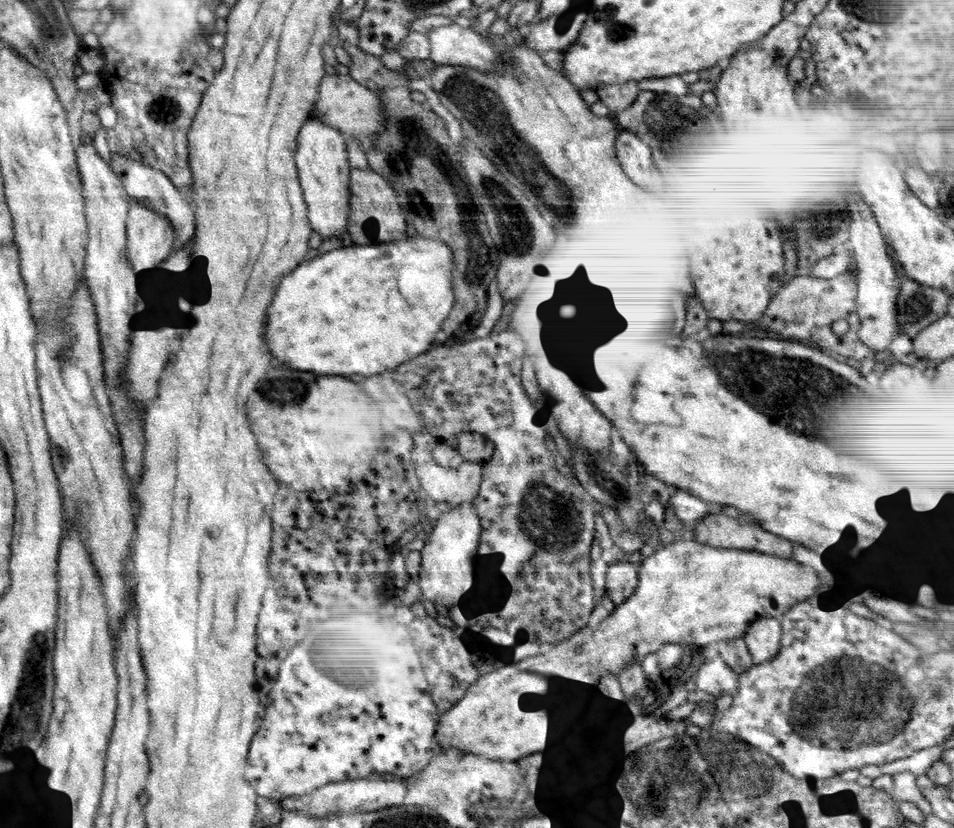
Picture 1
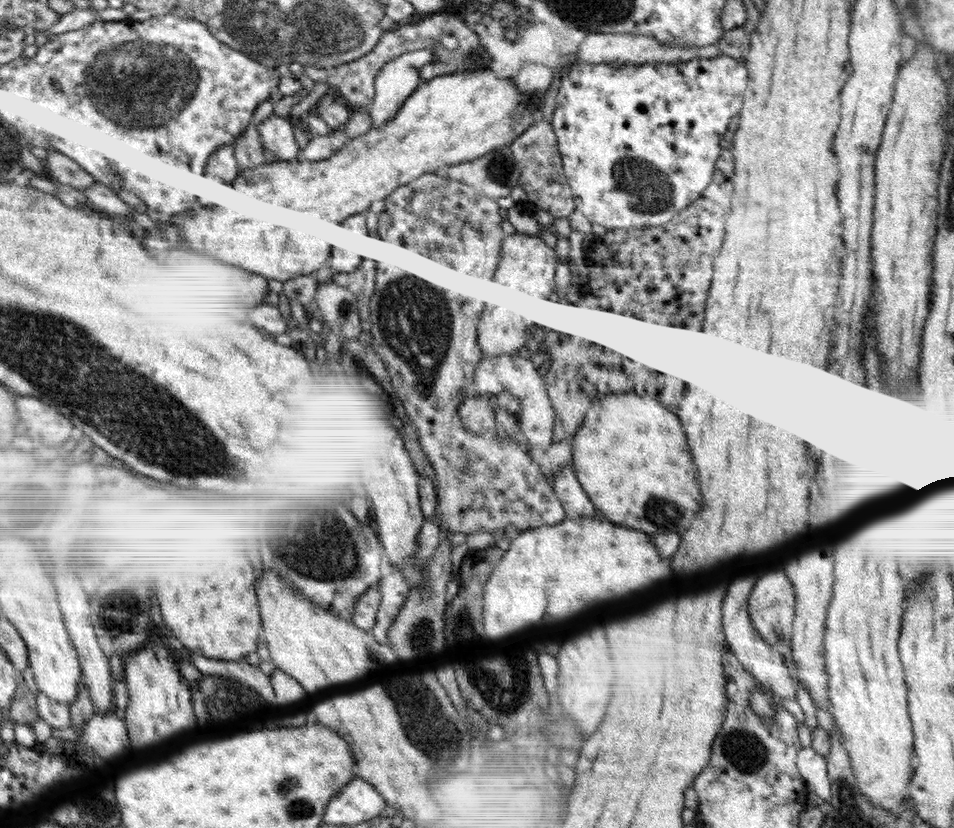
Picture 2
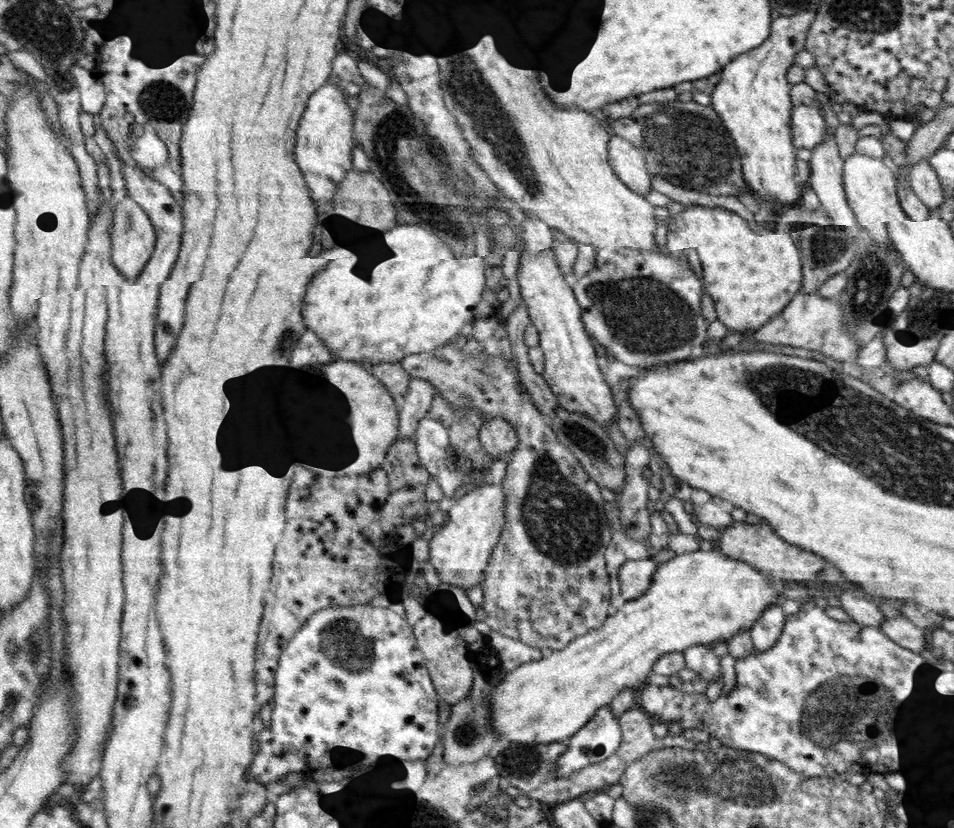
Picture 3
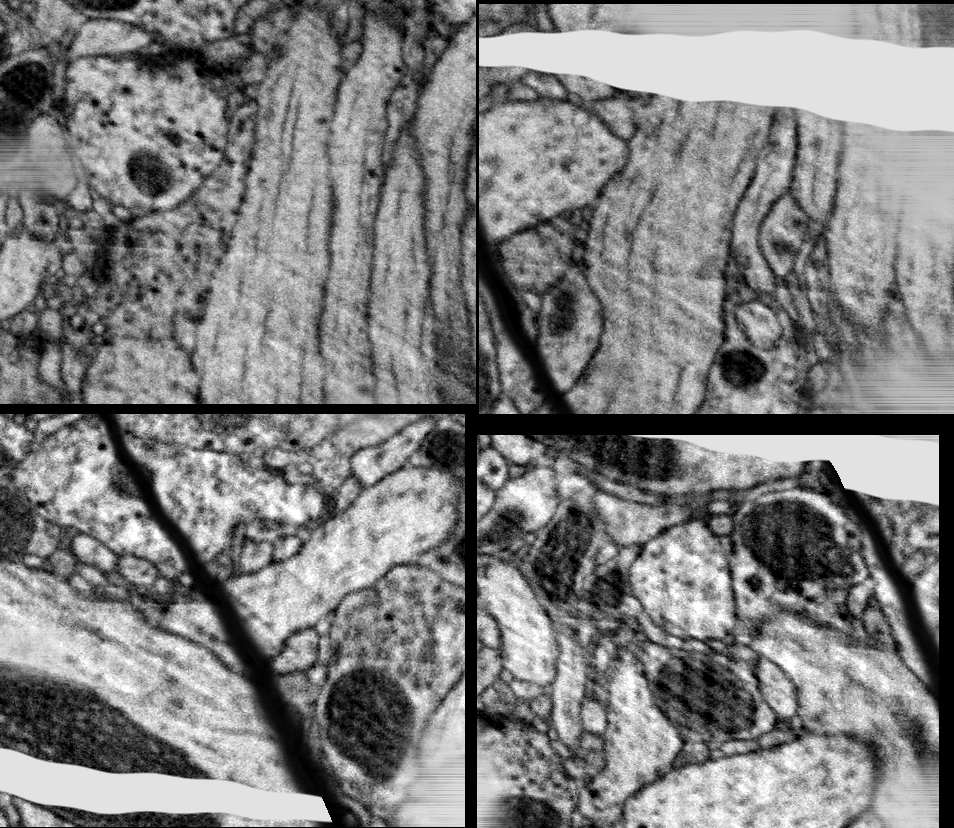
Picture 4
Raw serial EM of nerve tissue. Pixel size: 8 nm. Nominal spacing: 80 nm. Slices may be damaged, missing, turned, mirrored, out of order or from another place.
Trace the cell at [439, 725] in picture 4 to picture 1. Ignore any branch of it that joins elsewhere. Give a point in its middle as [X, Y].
[448, 557]

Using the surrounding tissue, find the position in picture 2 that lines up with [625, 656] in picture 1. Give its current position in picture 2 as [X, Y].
[359, 157]

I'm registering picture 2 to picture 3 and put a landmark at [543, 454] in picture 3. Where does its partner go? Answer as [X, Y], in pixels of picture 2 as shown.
[427, 395]

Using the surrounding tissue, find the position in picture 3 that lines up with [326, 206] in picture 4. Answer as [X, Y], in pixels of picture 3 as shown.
[173, 614]

